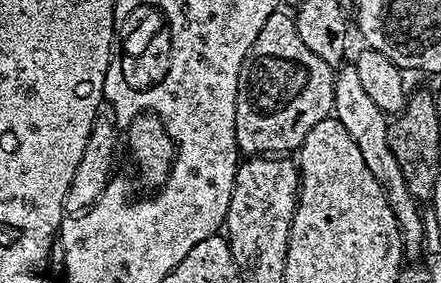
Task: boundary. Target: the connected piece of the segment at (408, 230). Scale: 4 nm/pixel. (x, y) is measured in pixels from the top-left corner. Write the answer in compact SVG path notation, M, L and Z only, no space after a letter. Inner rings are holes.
M344 64L335 71L336 87L332 108L334 117L340 121L342 128L350 132L354 144L358 144L358 152L362 152L362 160L366 160L366 168L374 175L374 180L382 188L386 200L390 204L390 212L394 212L394 220L400 229L400 239L404 245L404 256L408 260L416 260L419 254L425 253L422 206L406 186L406 176L402 176L402 168L398 160L394 160L394 152L390 152L388 139L389 115L370 100L370 96L362 89L358 80L358 68L355 64Z

